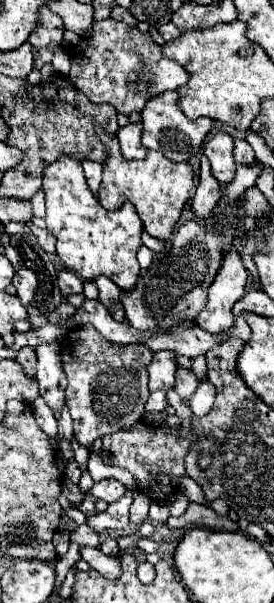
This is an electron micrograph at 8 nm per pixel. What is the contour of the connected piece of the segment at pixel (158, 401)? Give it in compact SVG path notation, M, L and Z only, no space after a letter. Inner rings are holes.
M155 391L149 395L149 401L145 403L145 413L155 413L155 411L165 411L167 399L163 391Z

